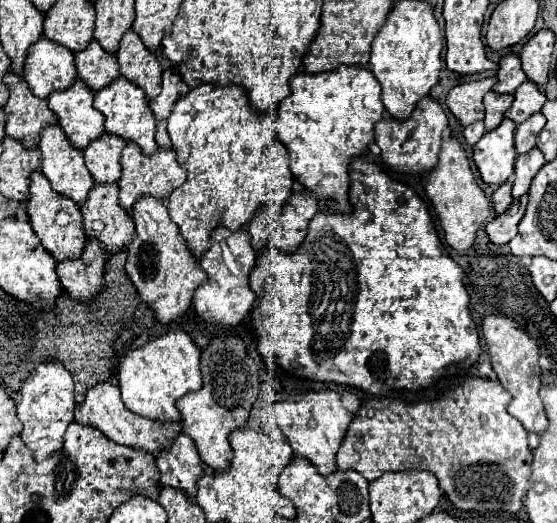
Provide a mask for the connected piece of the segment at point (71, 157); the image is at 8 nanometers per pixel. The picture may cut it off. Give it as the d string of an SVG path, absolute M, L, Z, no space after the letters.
M58 124L44 128L38 148L42 152L42 168L40 170L48 178L50 186L58 194L62 194L62 196L74 200L78 206L82 206L86 202L86 198L88 198L88 192L94 186L94 180L92 180L92 176L90 176L90 172L88 172L88 168L84 164L84 154L80 150L72 148L72 144L68 144L68 138L64 136L64 130Z

